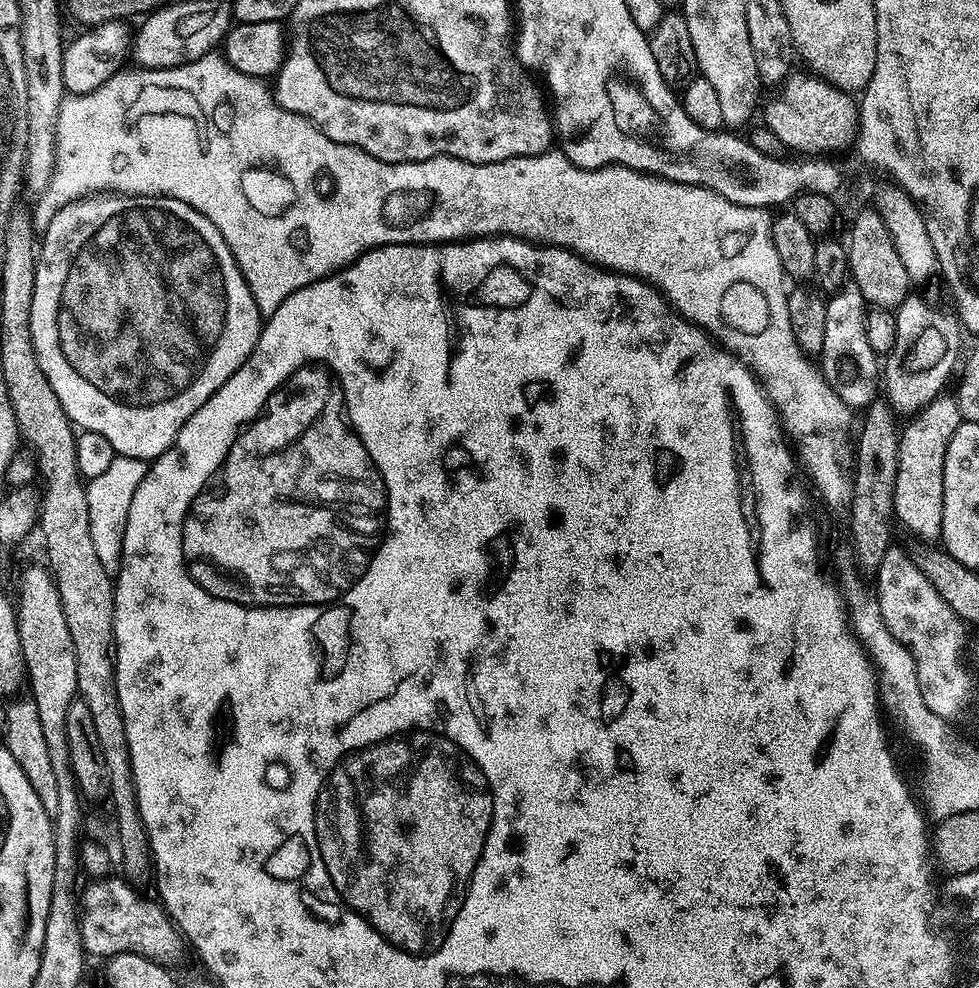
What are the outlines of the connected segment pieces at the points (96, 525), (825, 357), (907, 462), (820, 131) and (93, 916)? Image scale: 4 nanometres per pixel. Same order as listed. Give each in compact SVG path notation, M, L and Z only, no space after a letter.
M117 455L103 474L98 474L98 478L87 481L86 506L90 510L90 539L94 541L98 562L102 562L102 566L109 574L117 571L122 554L122 542L126 534L126 518L130 518L130 502L139 484L142 483L142 478L146 478L149 467L149 461L142 458Z
M845 286L833 292L826 300L826 338L822 338L822 351L818 357L824 381L832 387L853 410L863 410L877 399L882 388L882 360L870 346L866 320L870 306L854 286Z
M941 394L927 405L923 411L903 425L900 434L900 453L898 454L898 478L892 495L894 516L912 531L916 538L940 536L944 514L944 467L946 448L954 430L962 423L960 407L951 395Z
M815 74L803 75L793 75L779 89L776 94L779 95L769 104L767 101L763 105L763 123L770 130L774 130L774 134L778 134L778 138L782 138L782 142L786 147L796 154L807 154L809 157L816 158L821 154L832 154L828 152L840 152L843 148L849 147L851 149L855 145L860 130L860 106L857 97L851 92L844 92L841 88L835 88L834 85L821 80Z
M112 874L103 880L92 880L89 888L79 897L80 929L84 951L89 957L111 958L129 952L142 954L165 966L180 964L184 960L186 941L171 916L155 899L139 900L131 883Z

